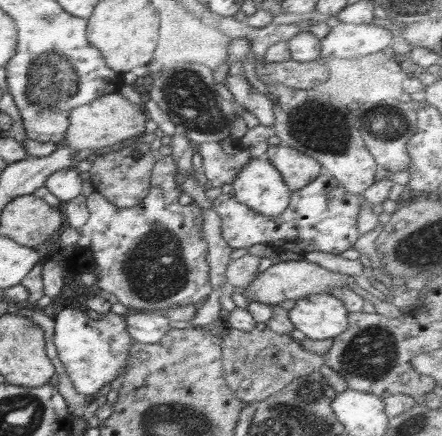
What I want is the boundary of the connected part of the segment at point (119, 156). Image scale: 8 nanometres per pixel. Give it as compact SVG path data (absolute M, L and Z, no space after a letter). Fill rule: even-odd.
M143 141L136 142L120 150L97 156L91 163L89 181L95 191L102 194L112 205L131 208L138 205L149 193L154 162L150 144ZM135 151L142 153L142 157L134 157Z

